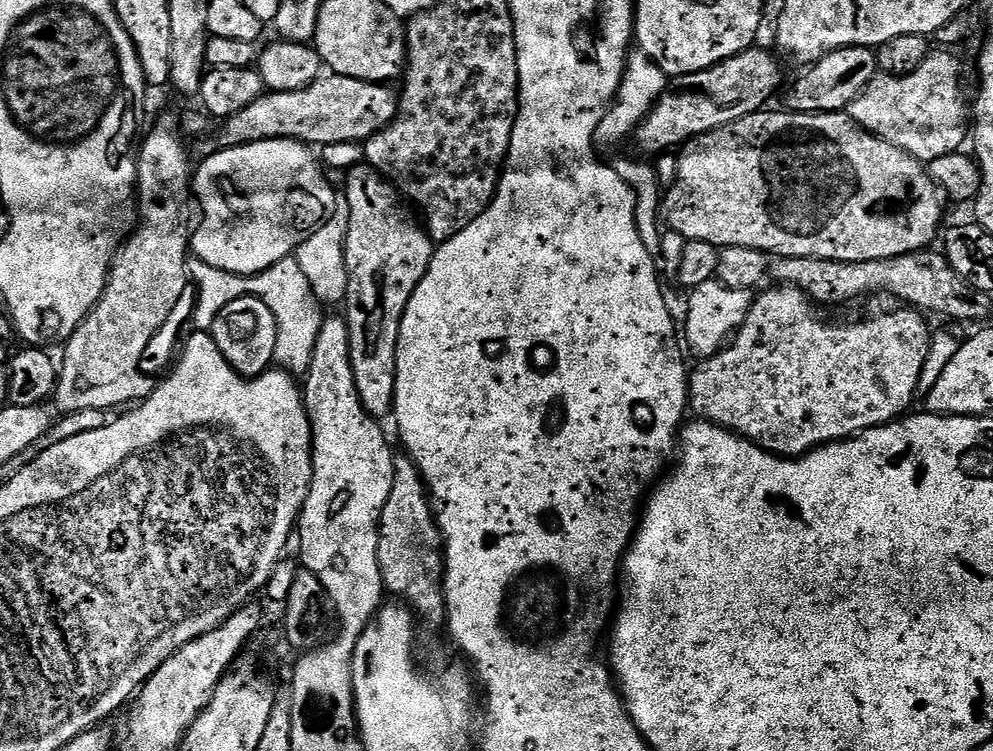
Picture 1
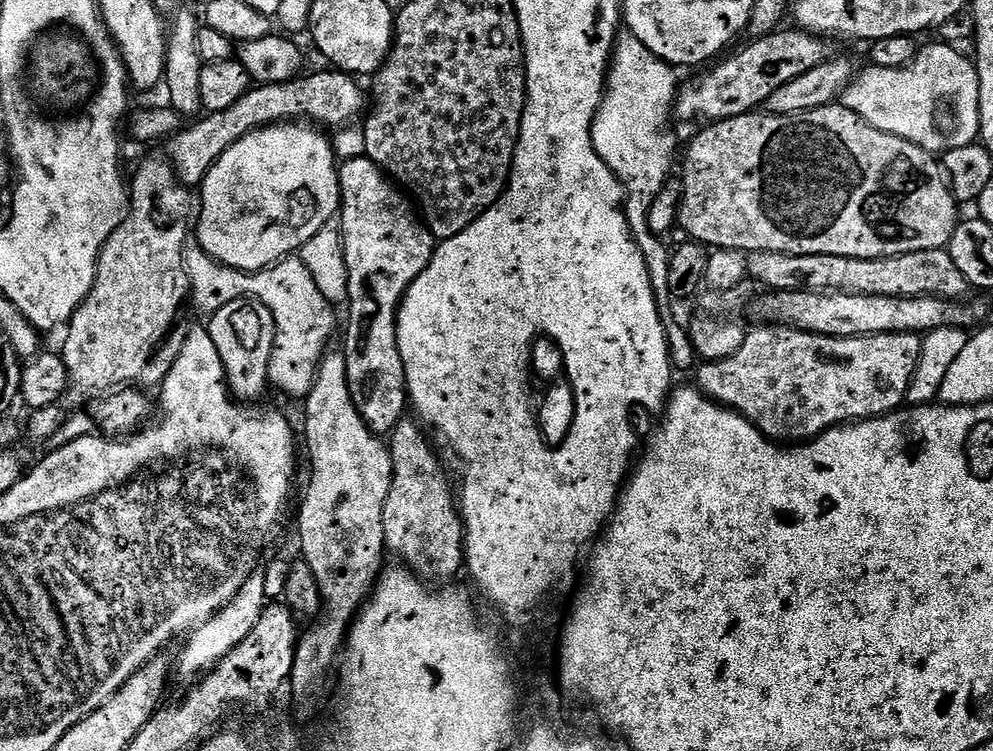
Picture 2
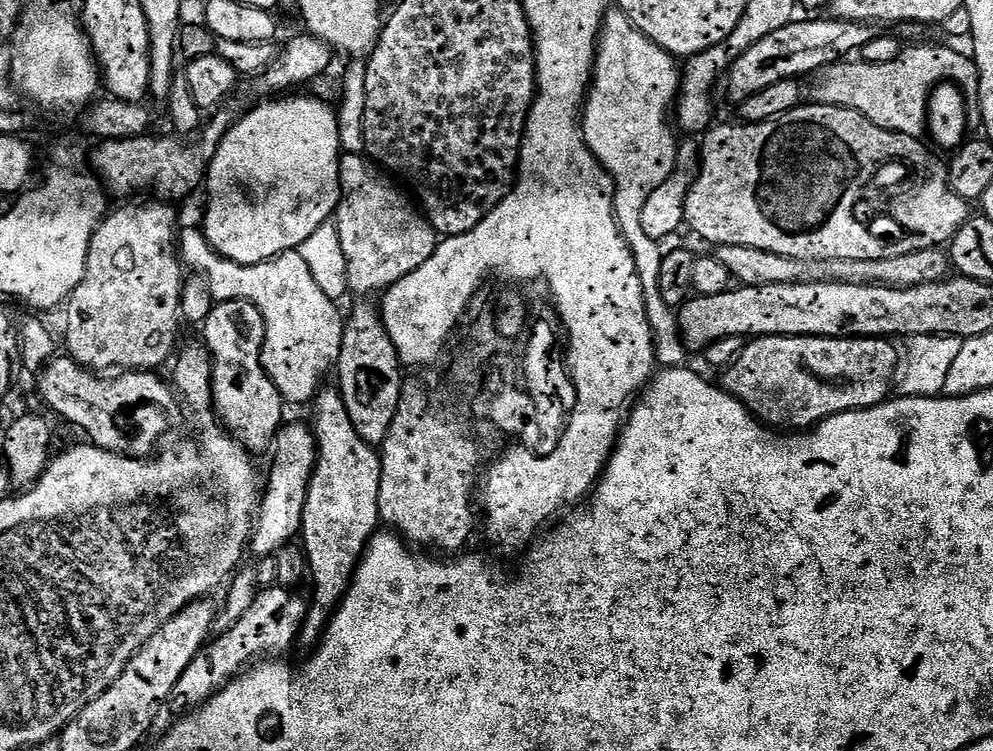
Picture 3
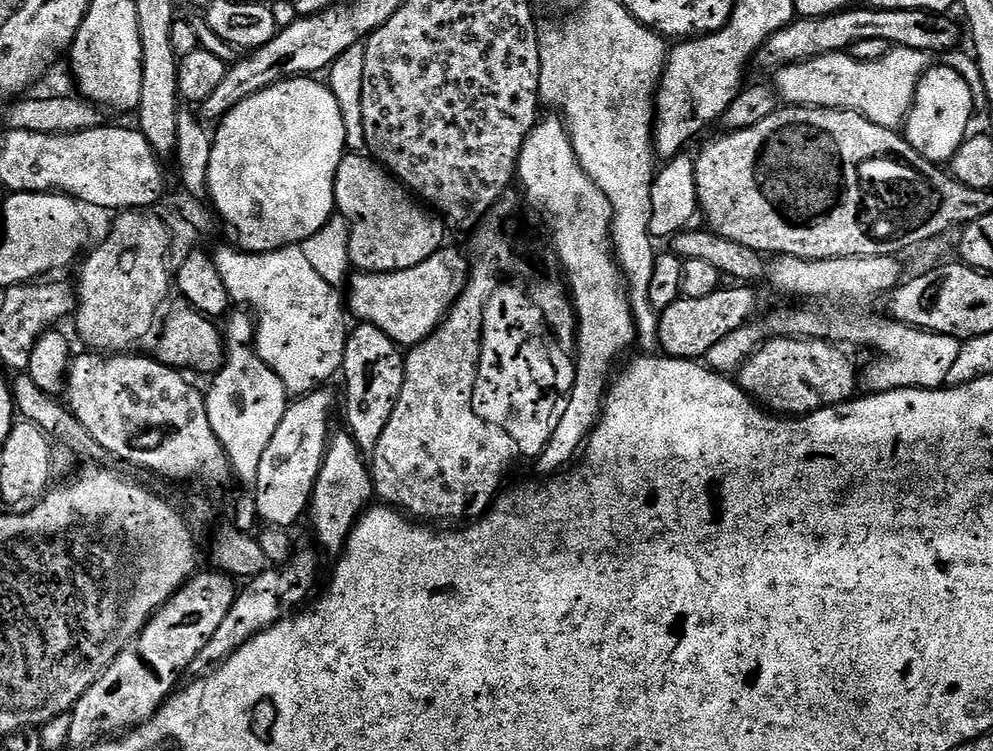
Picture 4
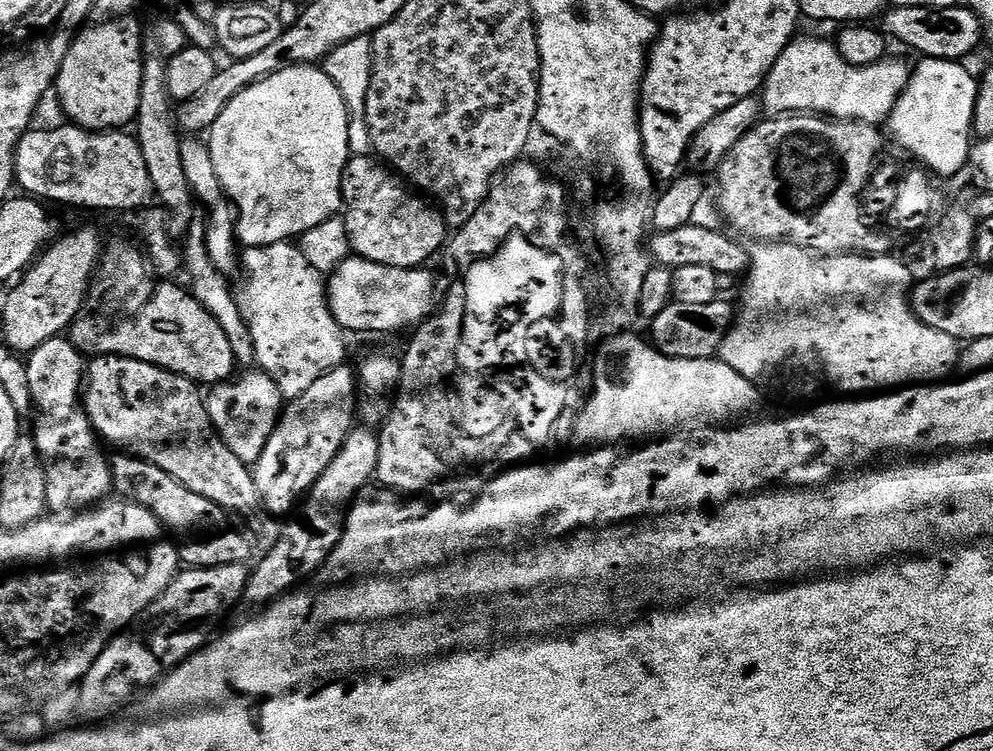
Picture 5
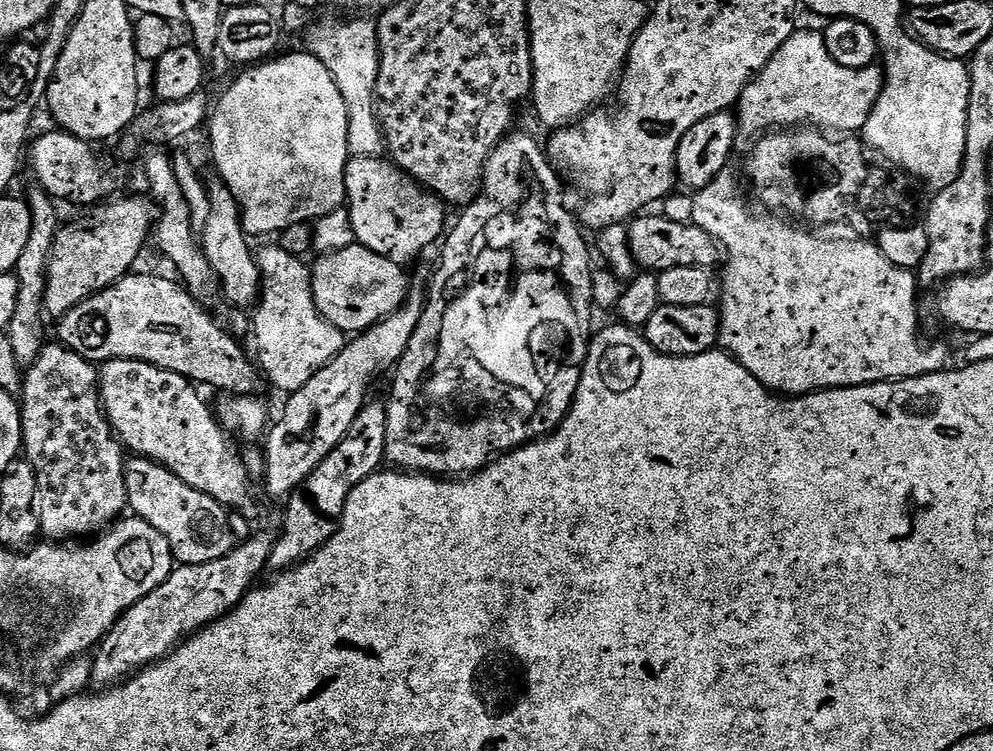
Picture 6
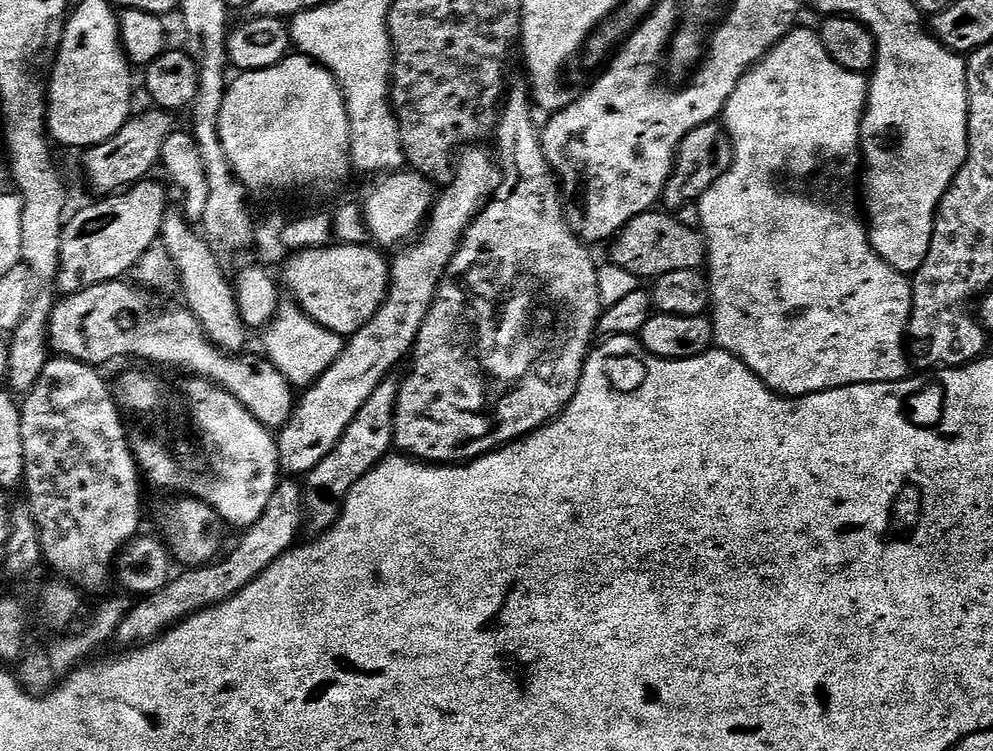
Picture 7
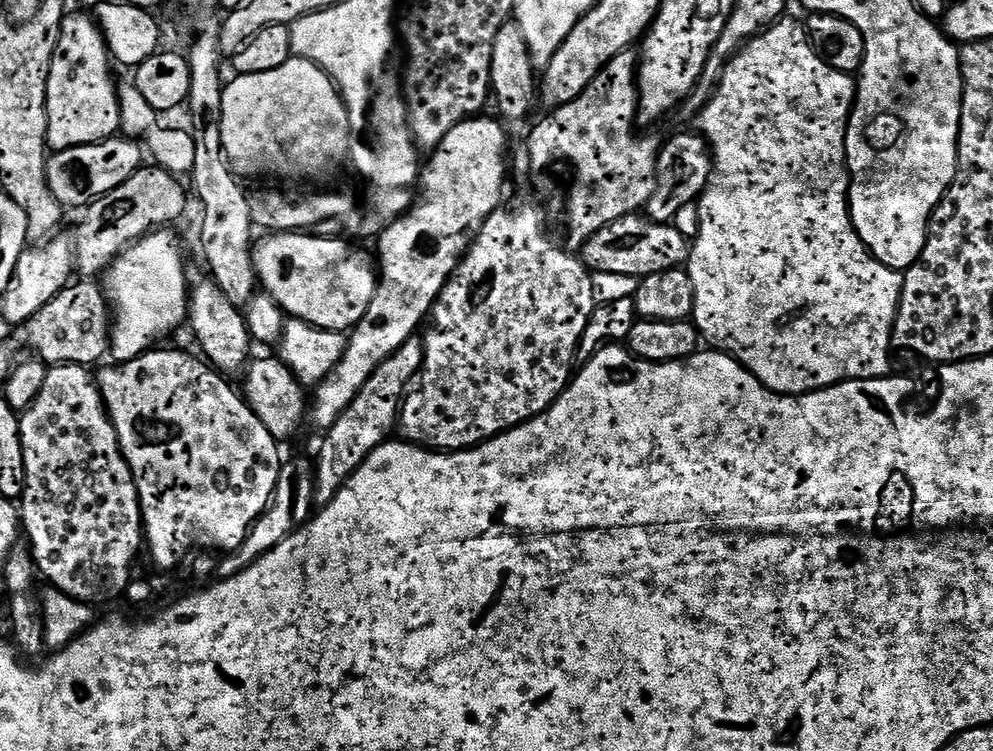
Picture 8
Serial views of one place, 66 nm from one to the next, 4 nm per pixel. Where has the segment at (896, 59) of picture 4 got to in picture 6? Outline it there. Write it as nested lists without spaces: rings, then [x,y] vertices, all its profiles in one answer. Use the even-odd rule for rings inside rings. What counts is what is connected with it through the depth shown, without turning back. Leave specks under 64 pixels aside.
[[[793,32],[788,41],[770,58],[770,62],[760,71],[752,83],[740,95],[738,101],[738,124],[744,128],[764,128],[760,130],[787,129],[789,126],[815,126],[820,130],[837,128],[840,134],[856,134],[864,129],[870,114],[874,110],[880,92],[884,89],[885,75],[879,67],[873,66],[862,70],[850,70],[850,66],[838,66],[826,50],[823,35],[817,32]]]

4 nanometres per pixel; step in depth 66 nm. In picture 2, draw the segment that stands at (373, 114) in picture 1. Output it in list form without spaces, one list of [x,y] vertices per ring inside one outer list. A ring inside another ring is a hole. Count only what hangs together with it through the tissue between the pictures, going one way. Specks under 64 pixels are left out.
[[[327,71],[312,72],[309,76],[301,74],[295,80],[287,80],[281,84],[256,84],[249,87],[248,92],[242,94],[238,102],[234,102],[234,106],[226,106],[226,110],[201,115],[195,122],[181,128],[166,144],[168,145],[166,156],[172,169],[176,171],[177,178],[185,188],[199,189],[203,185],[206,174],[214,166],[214,162],[221,160],[224,152],[234,146],[234,142],[238,142],[244,135],[256,128],[267,128],[281,122],[303,120],[316,126],[323,126],[325,129],[332,128],[331,130],[351,125],[355,121],[352,119],[360,111],[361,113],[365,111],[365,89],[363,92],[356,85],[359,83],[347,72]]]

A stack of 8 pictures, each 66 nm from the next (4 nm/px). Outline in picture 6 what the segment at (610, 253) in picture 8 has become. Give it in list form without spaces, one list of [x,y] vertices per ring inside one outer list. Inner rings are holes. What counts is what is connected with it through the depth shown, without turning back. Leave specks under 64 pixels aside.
[[[641,214],[627,225],[628,237],[626,243],[629,250],[632,251],[632,257],[636,260],[637,269],[643,270],[648,274],[659,274],[666,270],[678,270],[680,266],[698,266],[699,268],[715,269],[722,260],[722,249],[716,243],[716,239],[706,230],[702,230],[696,224],[684,224],[678,218],[672,220],[668,216],[648,216],[652,214]]]

